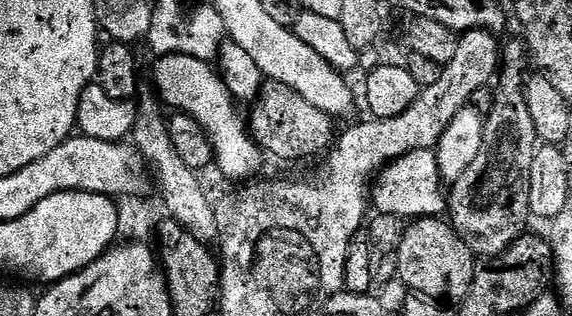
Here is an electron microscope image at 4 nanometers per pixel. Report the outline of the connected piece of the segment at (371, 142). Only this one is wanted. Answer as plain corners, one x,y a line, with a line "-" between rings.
489,29
468,30
457,39
456,54
452,57
447,66
440,82
436,82
421,91
419,98
404,113
396,117
388,118
370,118
368,122
362,122
348,129
341,137
337,137
335,144
331,147
329,154
325,157
326,166
348,166
348,170
356,170
360,178
356,182
364,182
364,185
371,187
373,174
383,171
389,162
396,161
402,155
409,154
410,151
432,150
438,146
444,138
445,132
449,130
454,119
467,106
474,94
480,91
492,78
497,74
502,62
502,44
499,43
497,36

